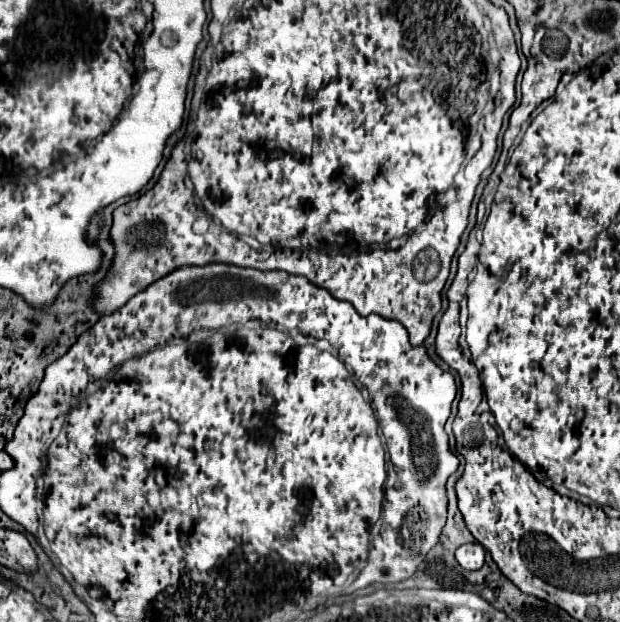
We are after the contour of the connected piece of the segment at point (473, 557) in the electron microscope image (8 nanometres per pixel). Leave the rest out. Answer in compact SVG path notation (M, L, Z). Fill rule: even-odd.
M480 543L462 545L456 549L456 561L466 571L480 569L484 565L484 547Z

